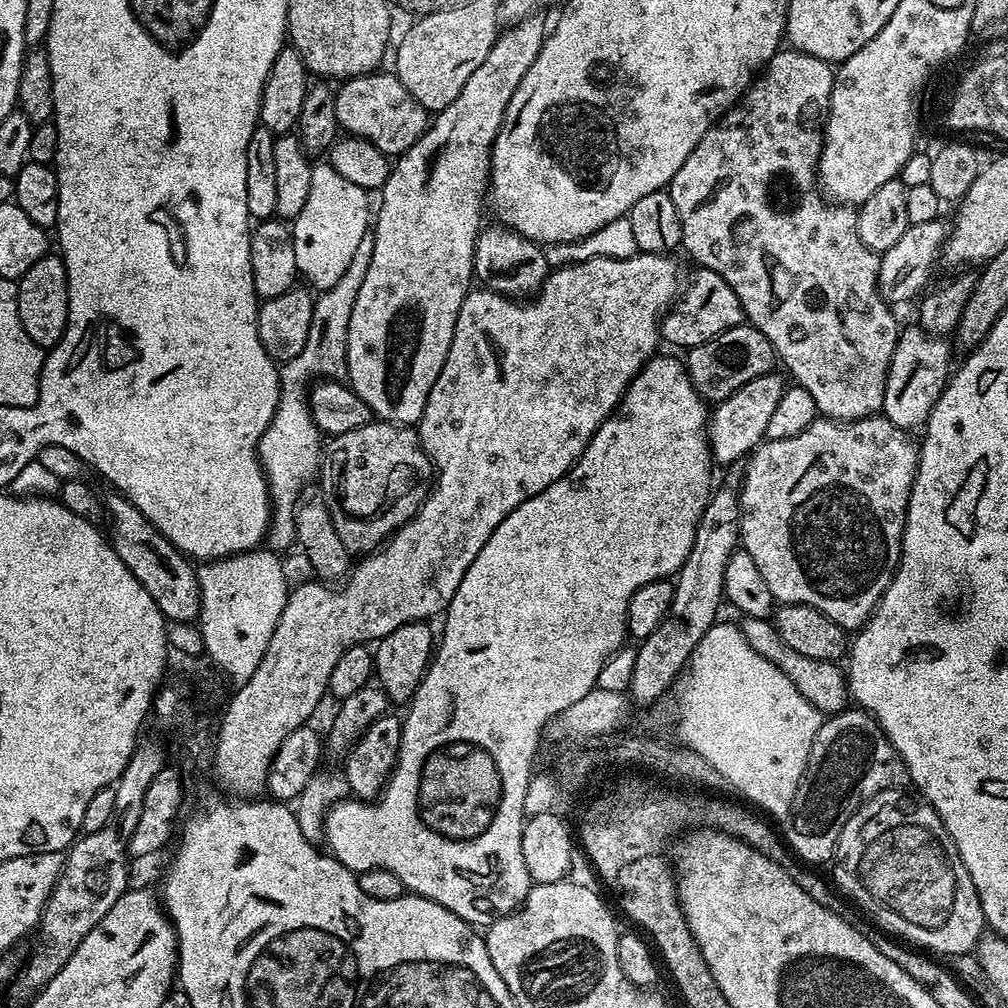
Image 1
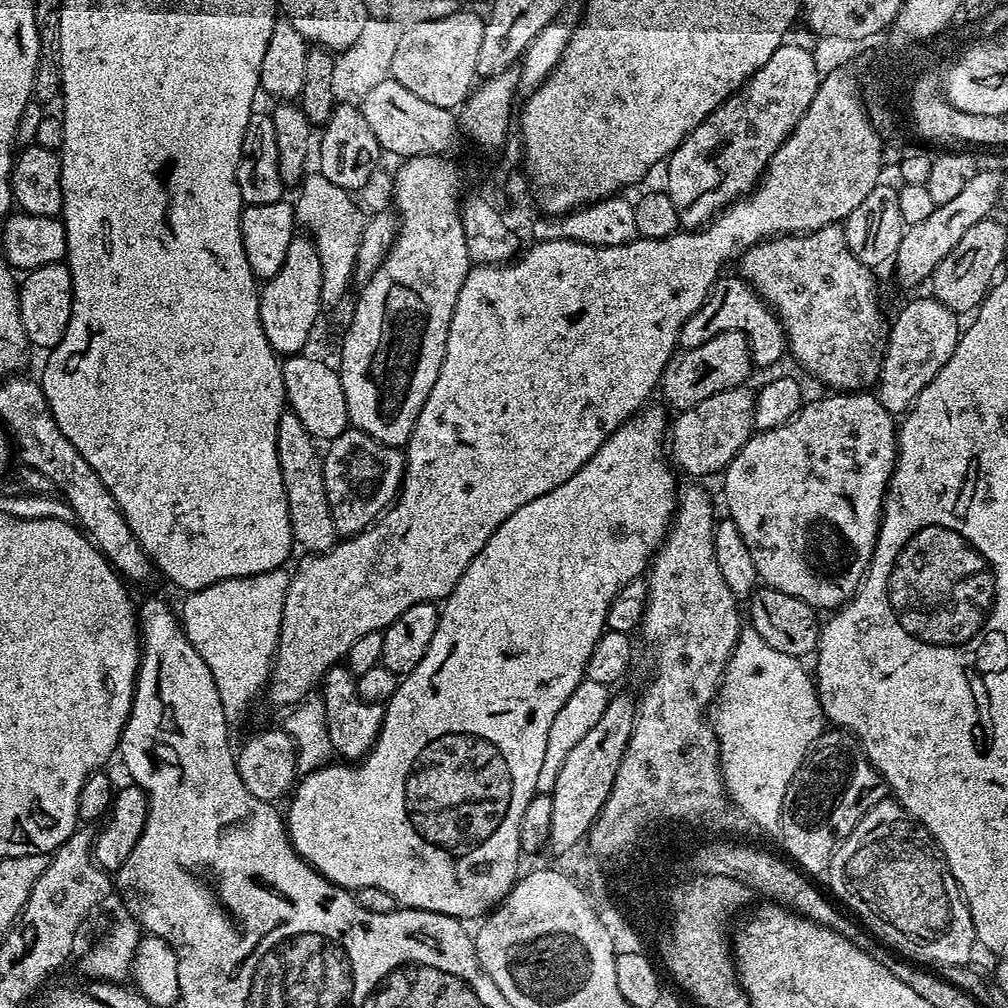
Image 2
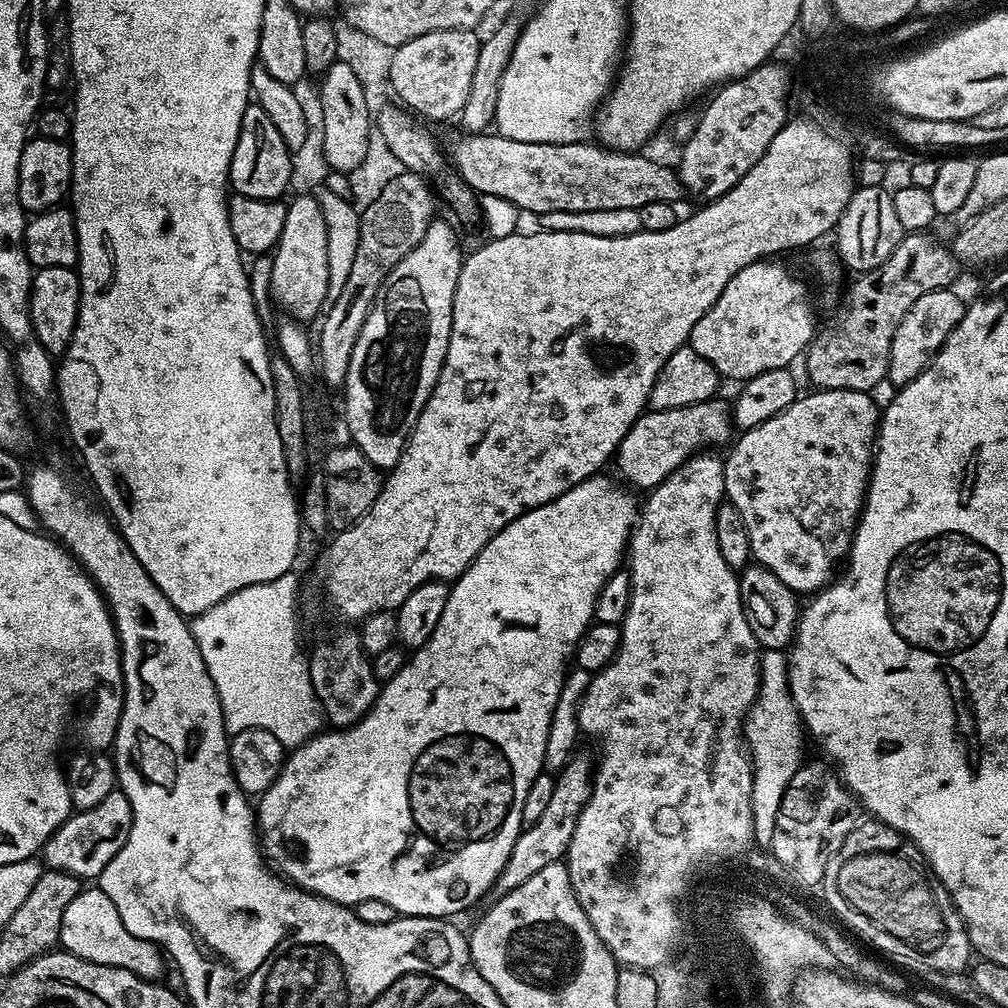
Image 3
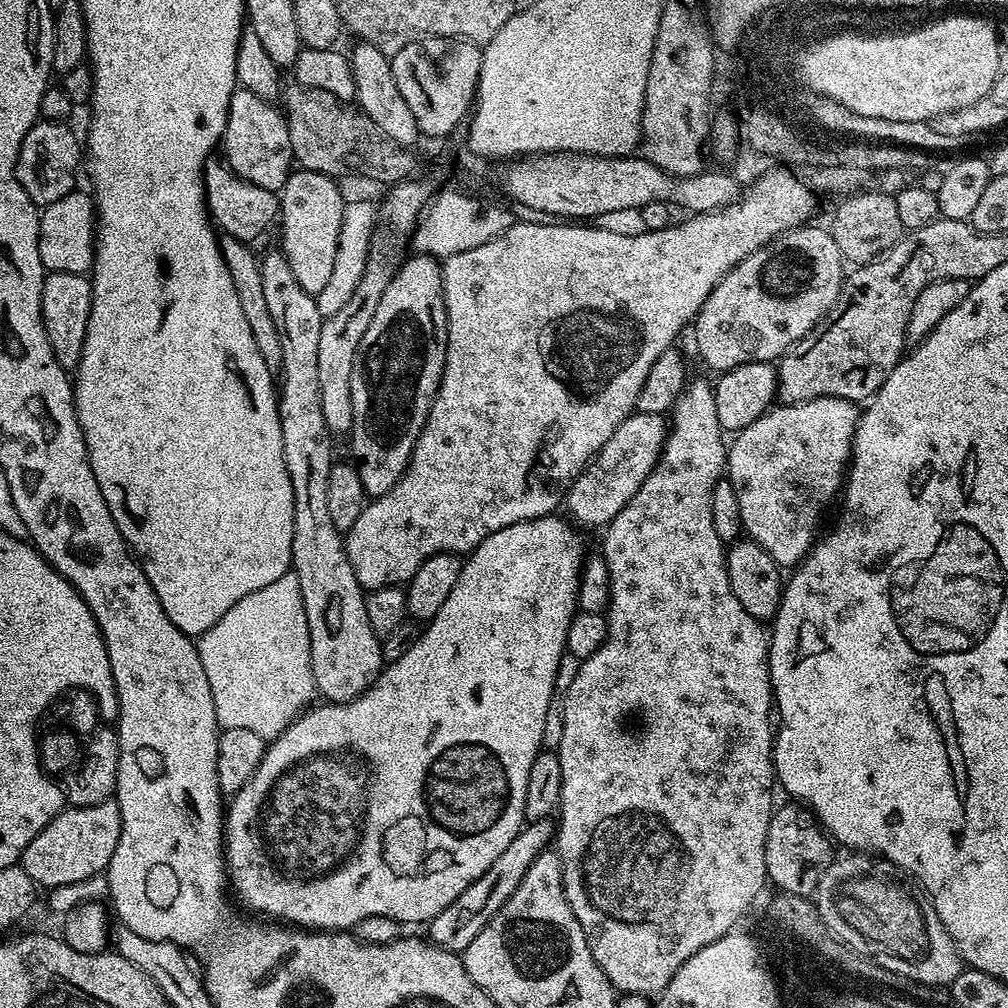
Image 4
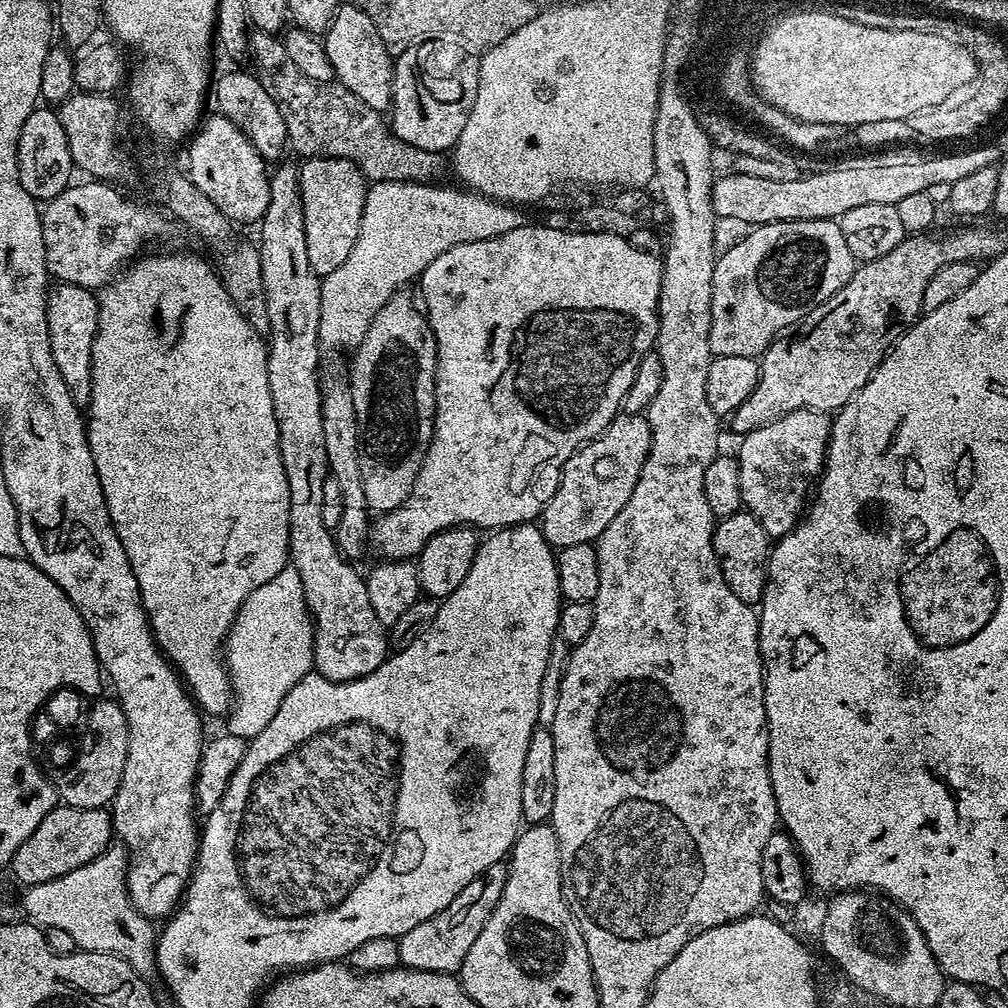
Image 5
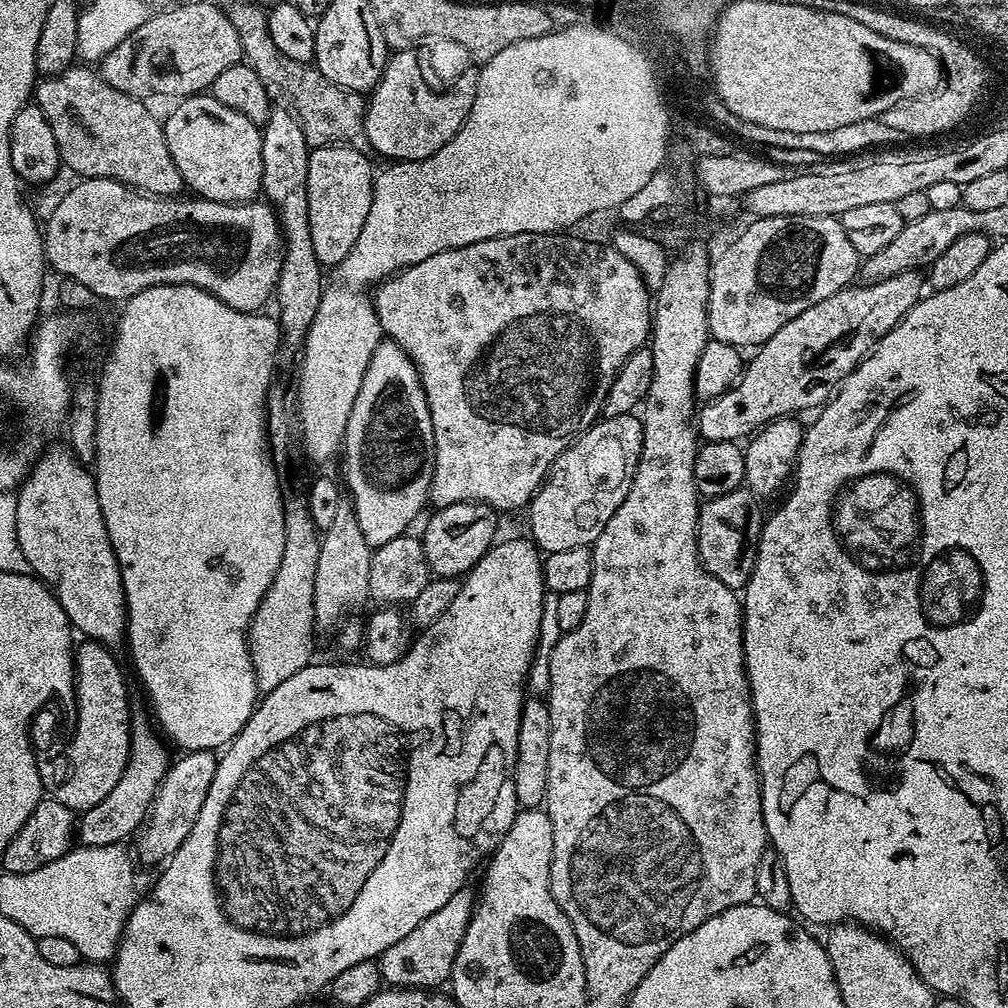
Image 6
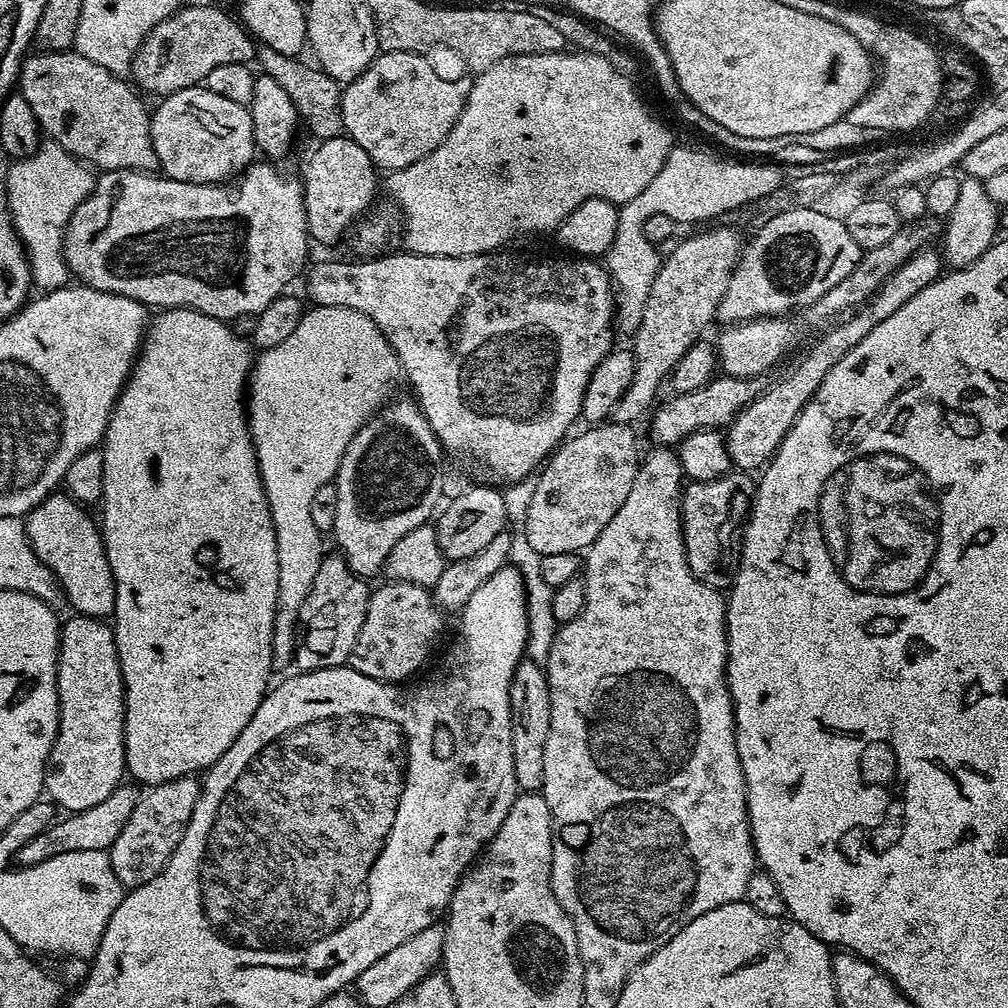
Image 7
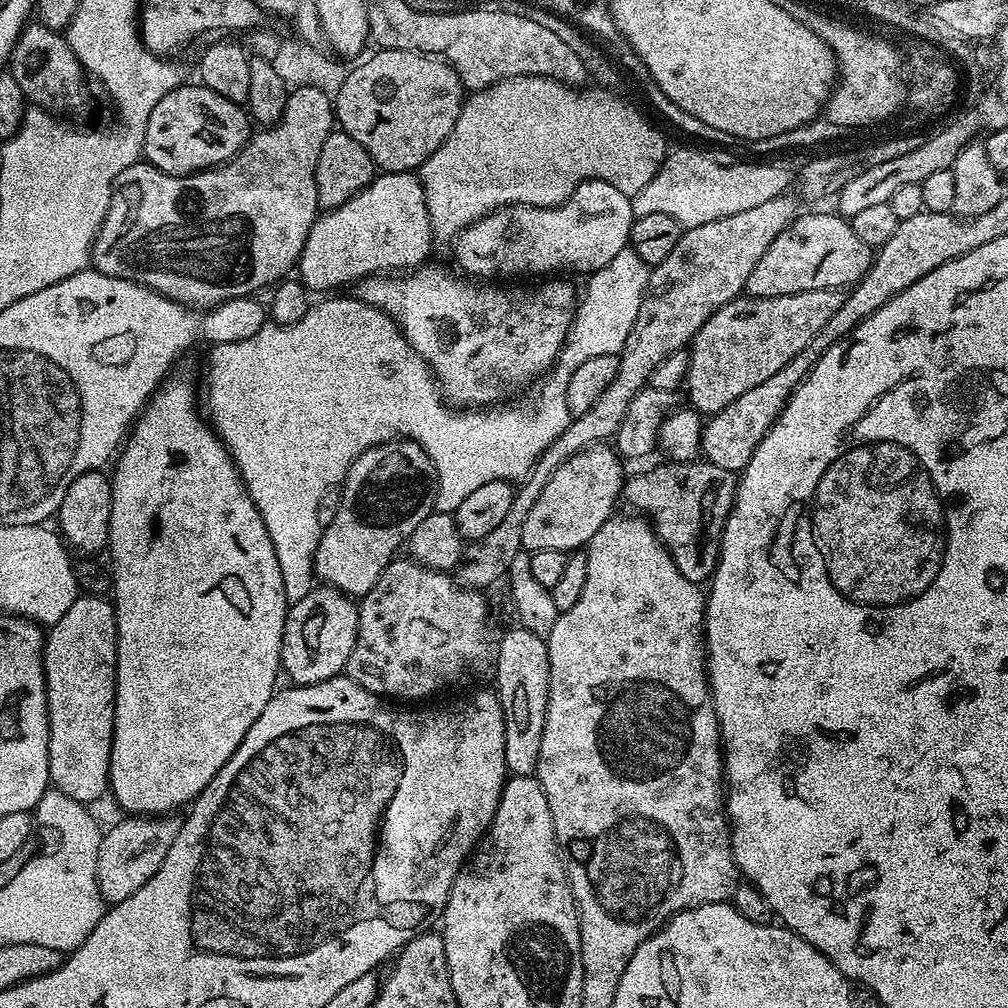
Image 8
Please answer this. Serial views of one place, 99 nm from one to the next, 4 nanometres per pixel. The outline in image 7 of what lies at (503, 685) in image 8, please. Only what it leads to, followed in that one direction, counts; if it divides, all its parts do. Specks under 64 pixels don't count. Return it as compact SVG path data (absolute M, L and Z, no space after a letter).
M527 658L514 670L510 686L512 707L512 745L514 746L514 778L521 793L540 792L544 786L546 738L550 738L550 686L547 671Z

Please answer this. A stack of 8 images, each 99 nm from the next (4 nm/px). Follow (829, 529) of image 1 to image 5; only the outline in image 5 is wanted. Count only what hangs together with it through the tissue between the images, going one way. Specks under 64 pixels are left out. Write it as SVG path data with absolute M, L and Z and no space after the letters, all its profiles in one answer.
M803 408L758 430L747 432L739 441L742 505L750 515L758 518L769 538L779 538L793 531L805 515L810 500L810 486L819 481L820 473L824 470L824 457L828 454L832 427L829 413Z

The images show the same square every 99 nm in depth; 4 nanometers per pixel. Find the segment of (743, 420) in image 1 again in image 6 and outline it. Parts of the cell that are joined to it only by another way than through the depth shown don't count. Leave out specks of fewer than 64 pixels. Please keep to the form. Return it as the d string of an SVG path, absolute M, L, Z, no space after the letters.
M636 414L618 418L601 418L585 432L581 432L567 450L558 454L558 458L548 469L543 484L526 508L528 528L532 531L530 536L541 553L547 554L554 550L574 550L574 546L595 544L606 522L614 518L614 510L618 510L626 494L630 494L630 482L634 482L634 474L642 450L643 429L641 417Z

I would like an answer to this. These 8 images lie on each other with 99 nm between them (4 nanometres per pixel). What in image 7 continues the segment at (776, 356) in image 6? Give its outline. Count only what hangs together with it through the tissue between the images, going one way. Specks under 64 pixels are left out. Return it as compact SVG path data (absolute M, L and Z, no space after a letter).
M720 374L698 390L673 395L672 400L666 401L664 405L661 403L651 413L652 436L656 439L655 443L660 446L676 446L684 437L697 432L700 428L727 429L735 416L761 391L760 383L761 381L756 378Z

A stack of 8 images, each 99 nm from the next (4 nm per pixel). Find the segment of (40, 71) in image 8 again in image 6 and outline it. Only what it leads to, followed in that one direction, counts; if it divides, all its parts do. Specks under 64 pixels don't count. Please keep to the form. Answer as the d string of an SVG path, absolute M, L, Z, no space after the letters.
M73 66L57 76L43 77L35 85L34 102L46 114L46 122L50 122L50 130L54 130L54 142L58 142L60 163L80 178L110 178L127 186L144 192L147 196L179 197L185 191L182 174L178 174L178 166L174 166L174 158L170 158L170 150L166 146L166 134L161 117L155 116L143 99L136 99L130 94L116 90L103 80L99 71L92 72L88 66Z

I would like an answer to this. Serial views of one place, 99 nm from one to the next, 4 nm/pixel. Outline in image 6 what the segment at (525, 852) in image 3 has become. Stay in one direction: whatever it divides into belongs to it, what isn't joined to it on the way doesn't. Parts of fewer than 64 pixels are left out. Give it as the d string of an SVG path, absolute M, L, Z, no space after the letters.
M468 886L458 889L454 898L446 902L446 906L434 910L430 918L418 922L418 926L414 926L414 930L410 930L406 938L398 938L394 946L390 946L380 955L380 979L385 985L394 988L436 990L451 981L454 958L458 958L458 946L462 946L466 926L470 926L472 910L478 899L477 893L473 889L471 892L470 889Z

